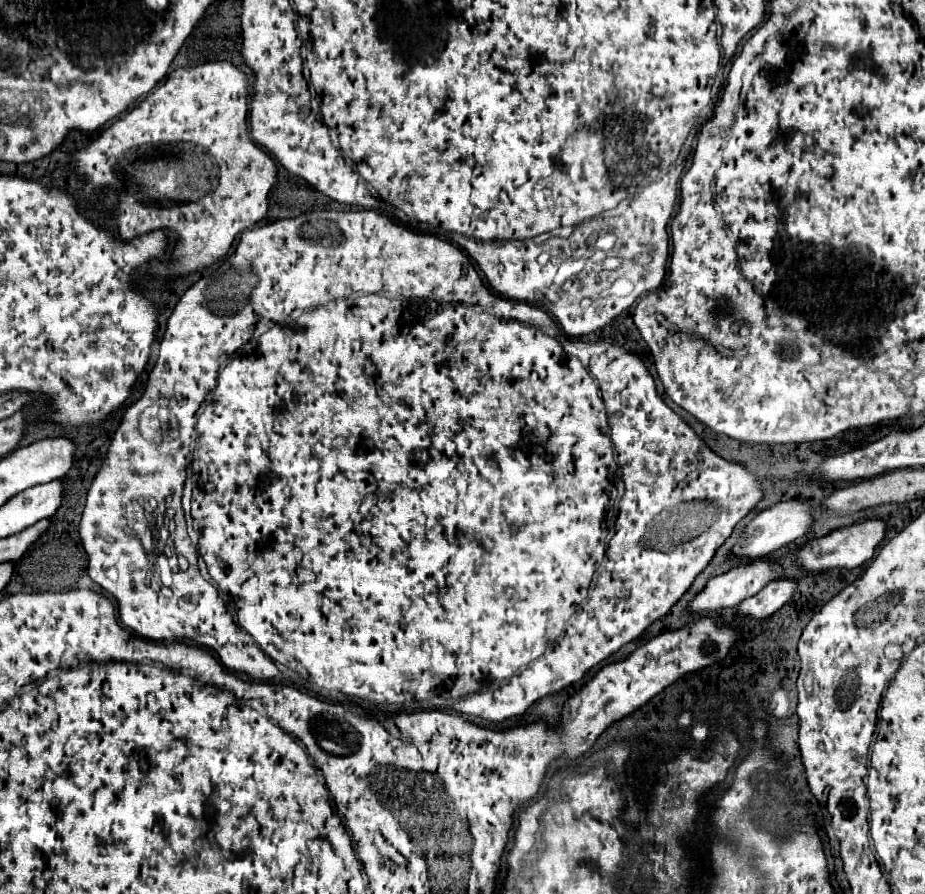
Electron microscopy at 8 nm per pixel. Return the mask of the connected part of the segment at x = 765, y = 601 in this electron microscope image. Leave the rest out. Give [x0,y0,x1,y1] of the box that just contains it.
[736,580,796,620]

